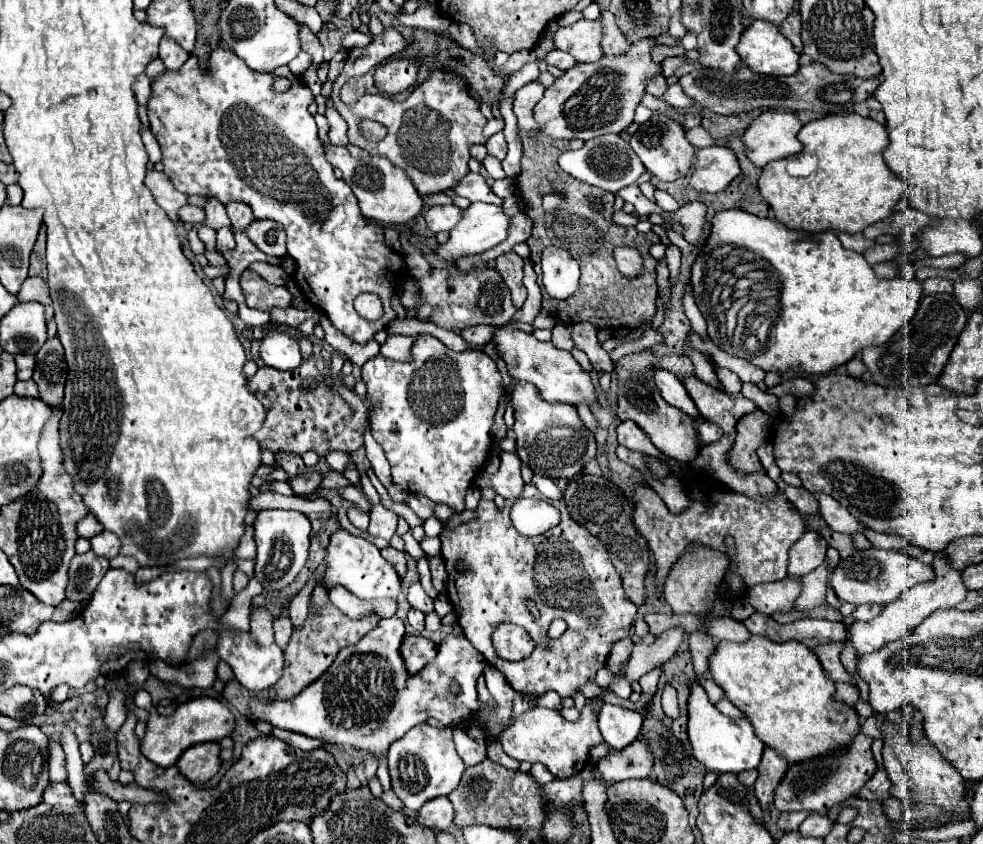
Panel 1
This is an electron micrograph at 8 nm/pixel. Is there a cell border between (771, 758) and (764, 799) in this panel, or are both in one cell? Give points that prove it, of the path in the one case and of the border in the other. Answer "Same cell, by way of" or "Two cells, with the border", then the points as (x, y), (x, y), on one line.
Same cell, by way of (772, 779)

